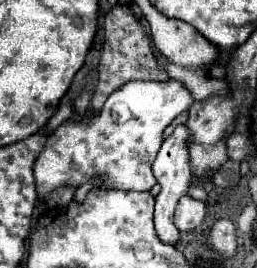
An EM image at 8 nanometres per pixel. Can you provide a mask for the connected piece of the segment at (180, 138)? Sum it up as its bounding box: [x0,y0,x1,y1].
[153,125,191,245]

